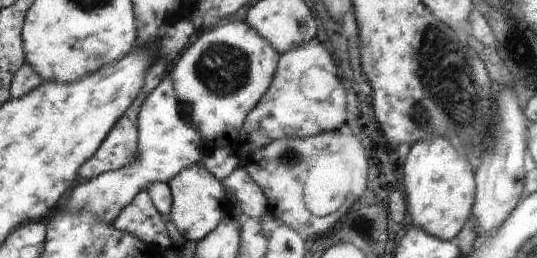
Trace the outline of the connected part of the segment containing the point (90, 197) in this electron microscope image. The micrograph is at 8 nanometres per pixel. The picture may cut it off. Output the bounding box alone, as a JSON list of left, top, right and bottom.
[65,73,210,223]

